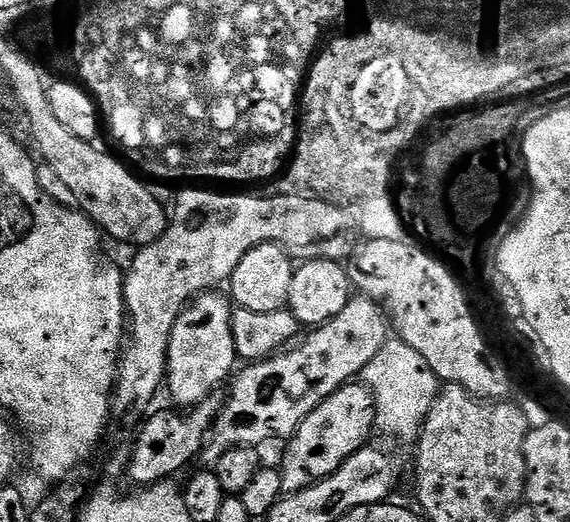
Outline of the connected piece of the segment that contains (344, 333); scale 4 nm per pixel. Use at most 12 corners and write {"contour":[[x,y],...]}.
{"contour":[[355,296],[298,344],[244,365],[203,440],[291,439],[389,340]]}

